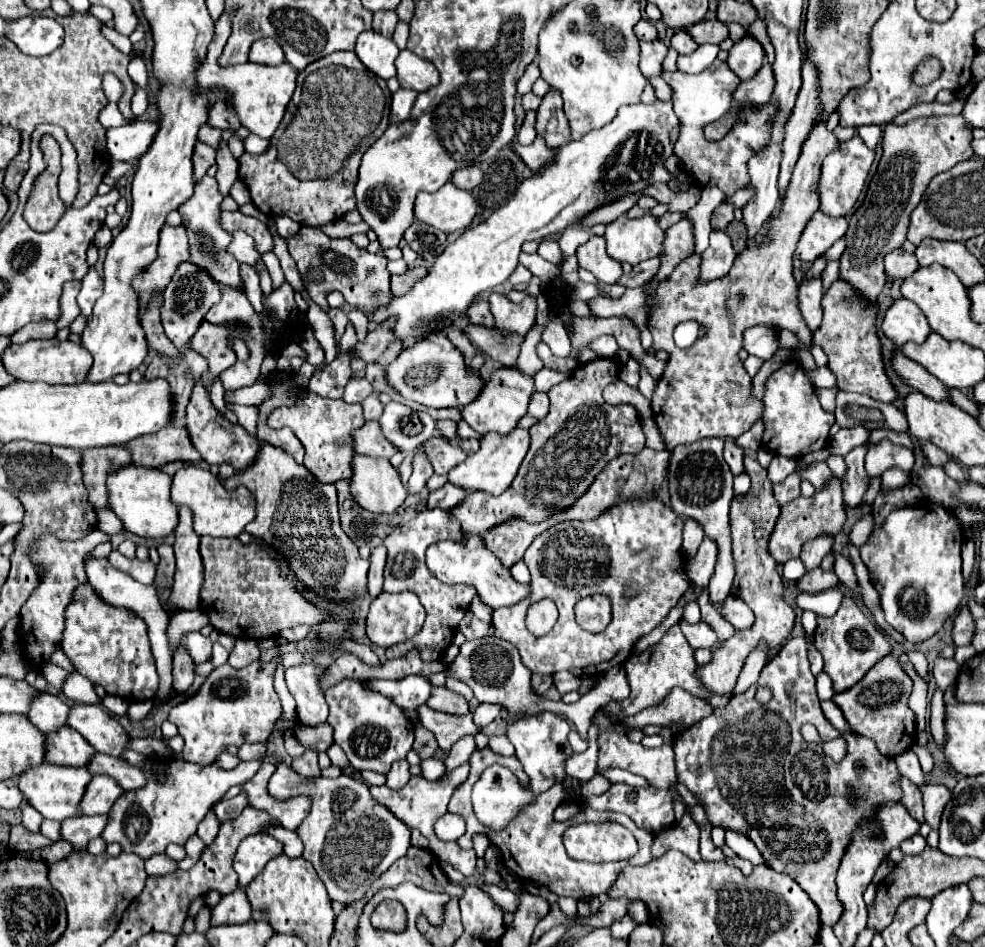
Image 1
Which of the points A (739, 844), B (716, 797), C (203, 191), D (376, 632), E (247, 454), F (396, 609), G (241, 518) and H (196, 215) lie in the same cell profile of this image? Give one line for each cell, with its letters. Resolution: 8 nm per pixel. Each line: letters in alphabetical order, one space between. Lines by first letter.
A
B
C H
D F
E
G

